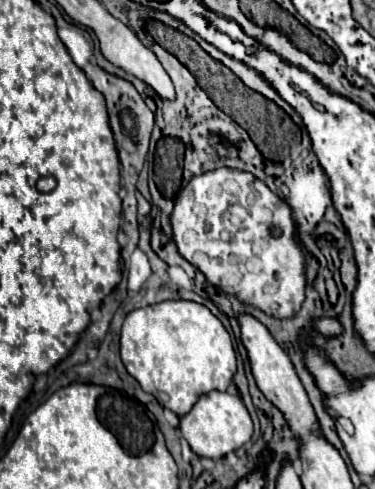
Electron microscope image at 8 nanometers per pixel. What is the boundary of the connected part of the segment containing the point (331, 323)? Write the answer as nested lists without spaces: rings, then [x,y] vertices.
[[[320,318],[320,320],[314,322],[314,326],[316,326],[316,330],[322,332],[324,336],[338,336],[338,334],[342,332],[340,322],[334,320],[334,318]]]

